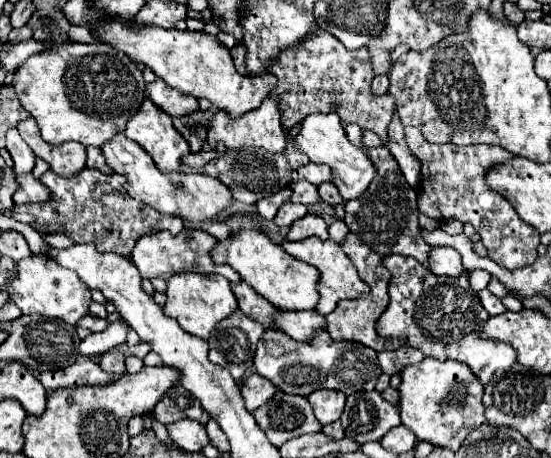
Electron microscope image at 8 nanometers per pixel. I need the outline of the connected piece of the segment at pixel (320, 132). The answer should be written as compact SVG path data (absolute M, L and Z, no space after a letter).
M313 113L307 115L301 123L301 131L295 137L295 143L299 145L301 151L305 151L309 155L309 159L313 163L325 163L333 169L333 181L341 191L343 201L351 201L361 197L361 193L365 193L365 189L369 187L369 183L373 181L377 167L375 163L367 157L367 153L361 147L355 147L349 139L347 133L341 125L341 119L337 113Z

